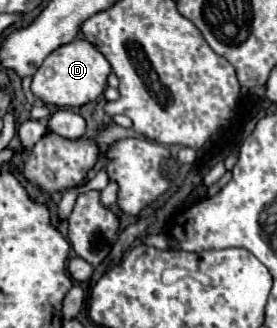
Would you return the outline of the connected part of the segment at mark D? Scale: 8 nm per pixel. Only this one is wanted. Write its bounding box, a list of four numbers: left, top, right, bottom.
[32,39,112,107]

